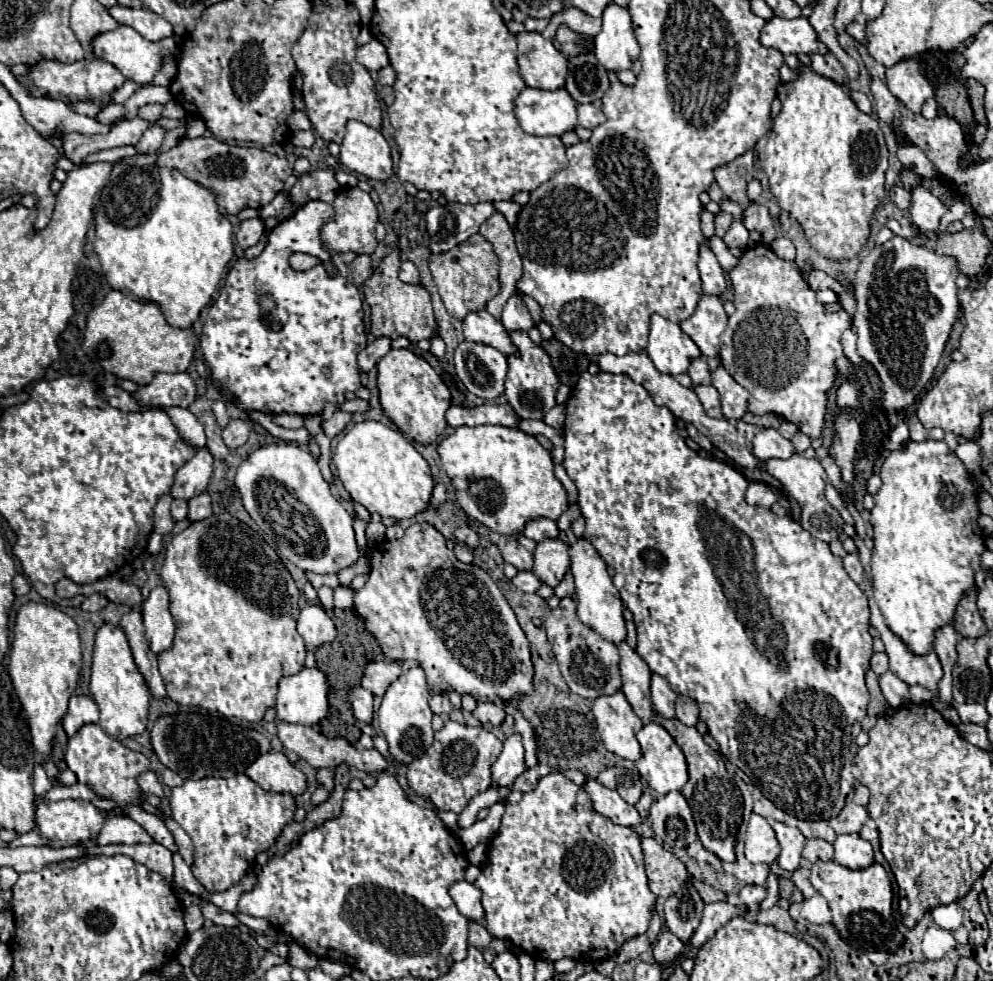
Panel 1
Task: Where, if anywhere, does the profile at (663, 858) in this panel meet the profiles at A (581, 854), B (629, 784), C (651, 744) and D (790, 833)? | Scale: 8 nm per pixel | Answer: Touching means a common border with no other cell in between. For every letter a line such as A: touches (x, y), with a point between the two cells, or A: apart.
A: touches (644, 867)
B: apart
C: apart
D: apart

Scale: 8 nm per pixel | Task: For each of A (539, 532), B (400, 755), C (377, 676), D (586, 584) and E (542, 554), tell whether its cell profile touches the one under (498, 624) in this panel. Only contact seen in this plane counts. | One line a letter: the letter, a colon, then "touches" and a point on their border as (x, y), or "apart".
A: apart
B: touches (424, 675)
C: touches (394, 660)
D: apart
E: apart

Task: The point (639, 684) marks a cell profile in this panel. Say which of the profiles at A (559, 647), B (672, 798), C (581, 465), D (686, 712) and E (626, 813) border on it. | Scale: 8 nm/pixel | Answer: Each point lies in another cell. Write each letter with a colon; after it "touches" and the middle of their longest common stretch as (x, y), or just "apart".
A: touches (618, 667)
B: apart
C: touches (643, 660)
D: apart
E: apart

